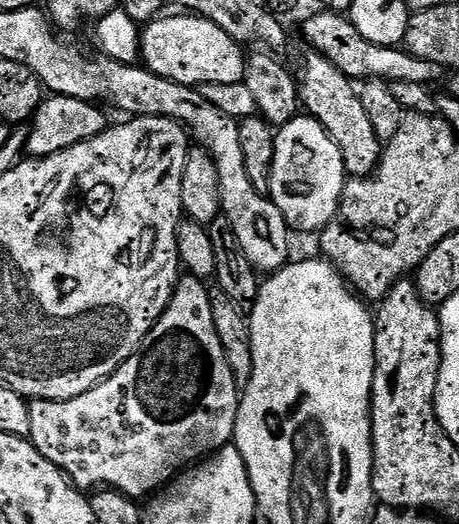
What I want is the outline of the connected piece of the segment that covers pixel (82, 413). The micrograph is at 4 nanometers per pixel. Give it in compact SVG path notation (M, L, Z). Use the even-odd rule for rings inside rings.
M189 273L179 278L170 304L164 309L162 316L156 321L156 325L144 337L138 354L128 357L115 371L101 383L95 385L91 391L80 393L80 397L71 399L36 399L30 403L32 413L32 433L29 440L35 449L52 465L61 469L63 475L70 480L73 486L79 489L109 489L118 491L135 501L145 500L153 496L155 492L171 482L183 469L203 460L208 455L213 455L224 446L227 446L234 438L234 426L238 416L240 402L240 389L232 377L232 369L228 369L228 361L224 357L224 349L220 345L220 337L216 337L216 325L212 322L212 301L210 300L211 288L203 280Z

